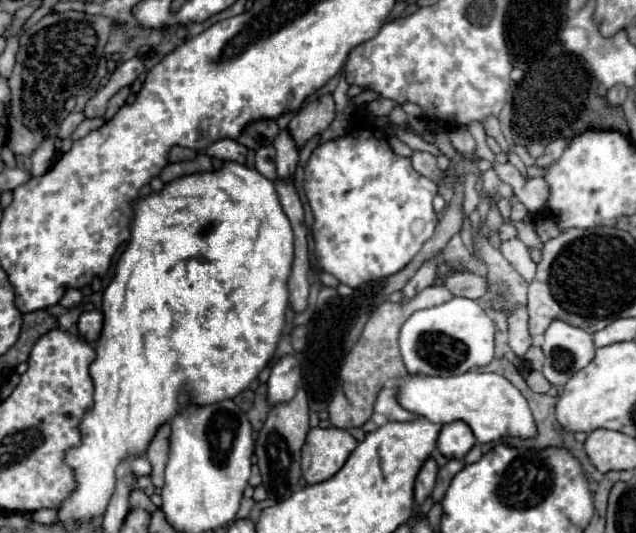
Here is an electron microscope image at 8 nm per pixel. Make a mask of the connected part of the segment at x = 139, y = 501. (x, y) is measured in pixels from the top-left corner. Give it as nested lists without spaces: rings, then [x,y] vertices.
[[[134,489],[132,491],[132,495],[130,495],[130,507],[142,507],[142,509],[146,509],[150,513],[156,511],[156,507],[150,503],[148,495],[144,495],[140,489]]]

